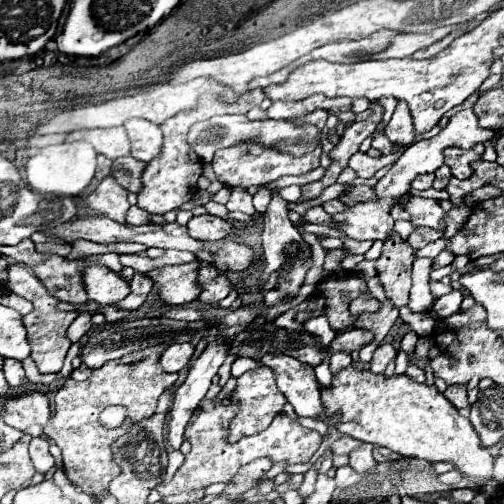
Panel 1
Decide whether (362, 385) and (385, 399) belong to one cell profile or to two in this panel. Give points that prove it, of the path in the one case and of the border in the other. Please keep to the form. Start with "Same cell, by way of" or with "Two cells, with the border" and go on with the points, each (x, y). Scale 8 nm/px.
Same cell, by way of (376, 392)

